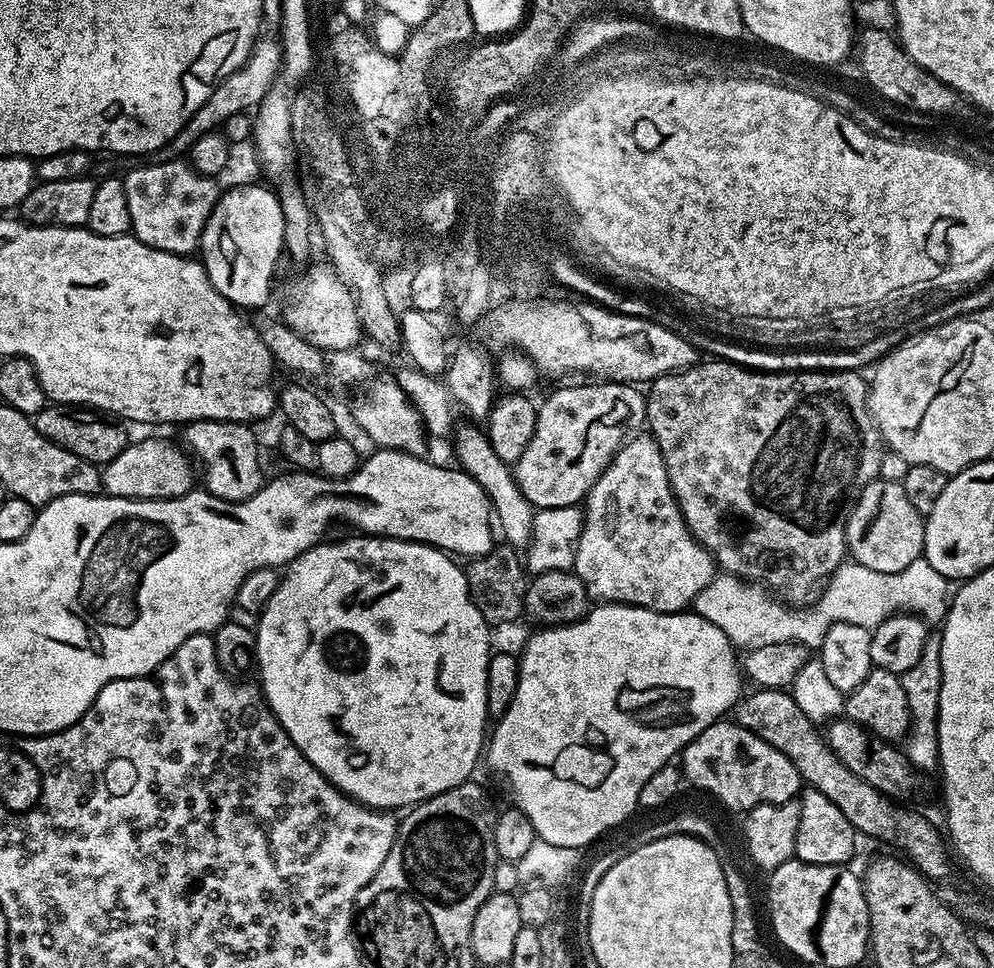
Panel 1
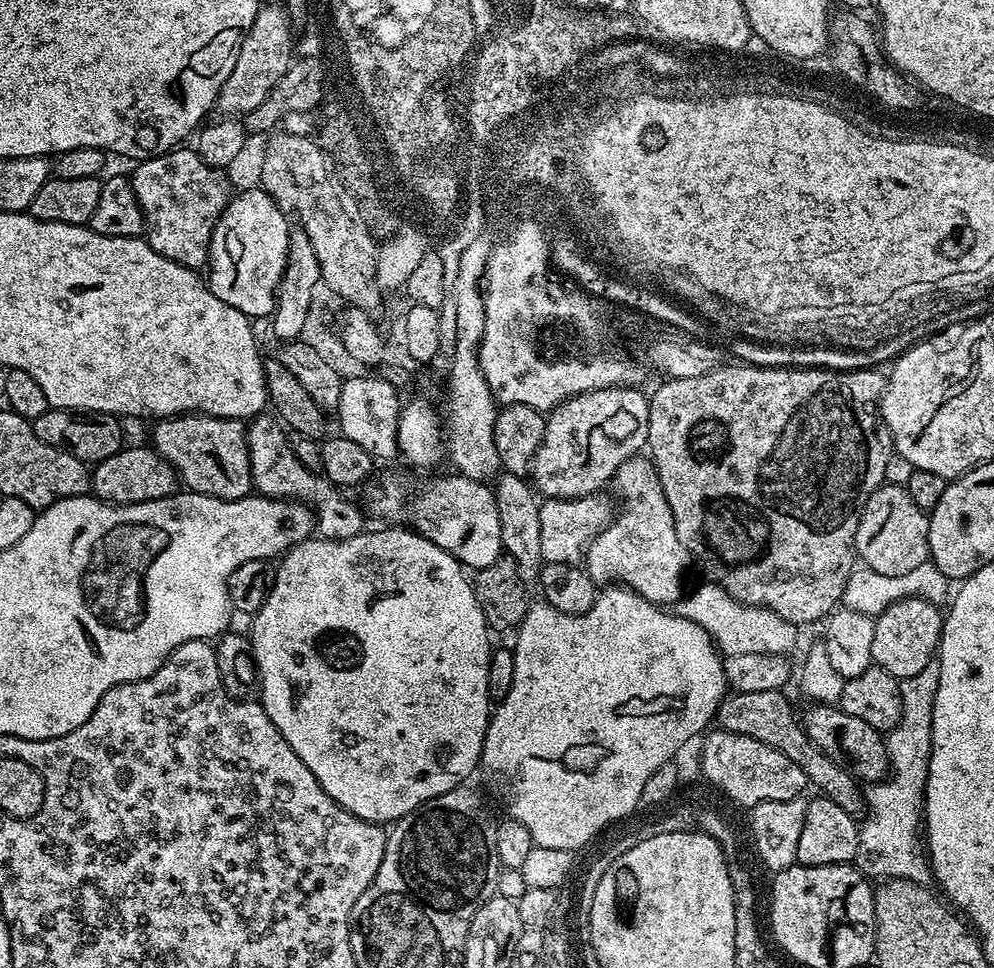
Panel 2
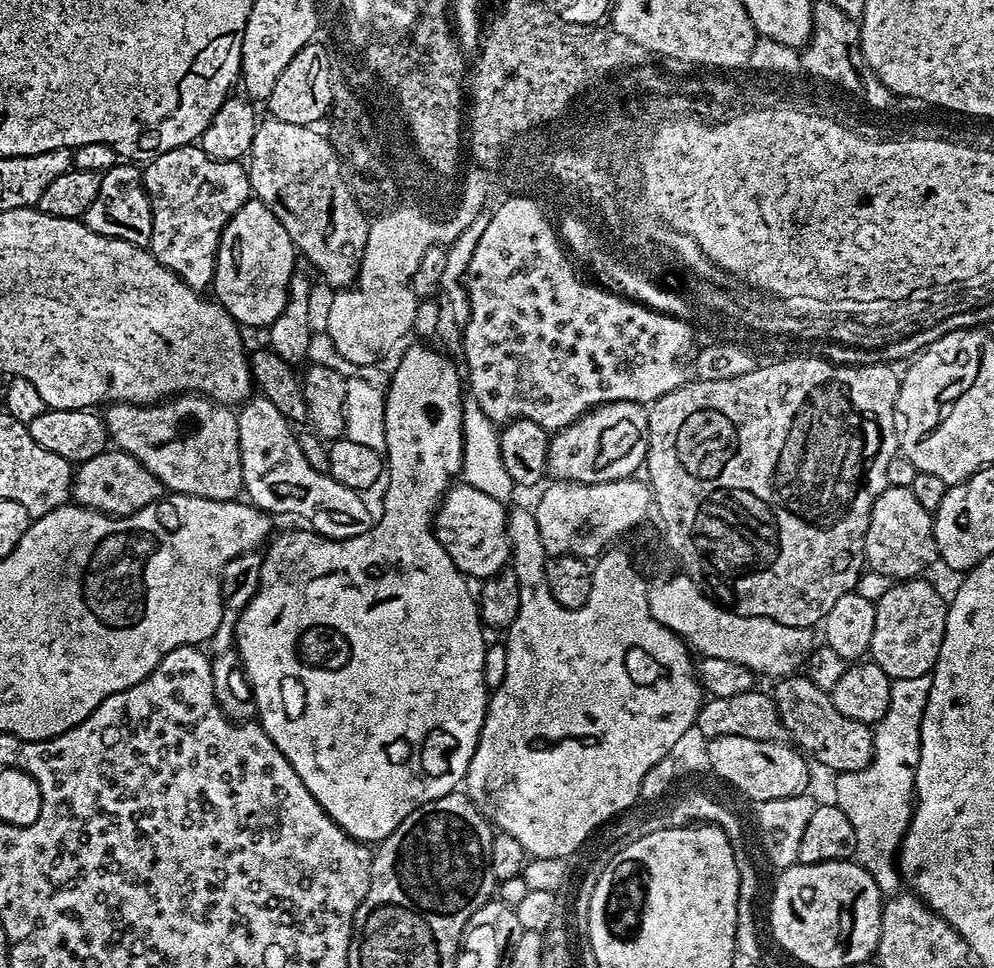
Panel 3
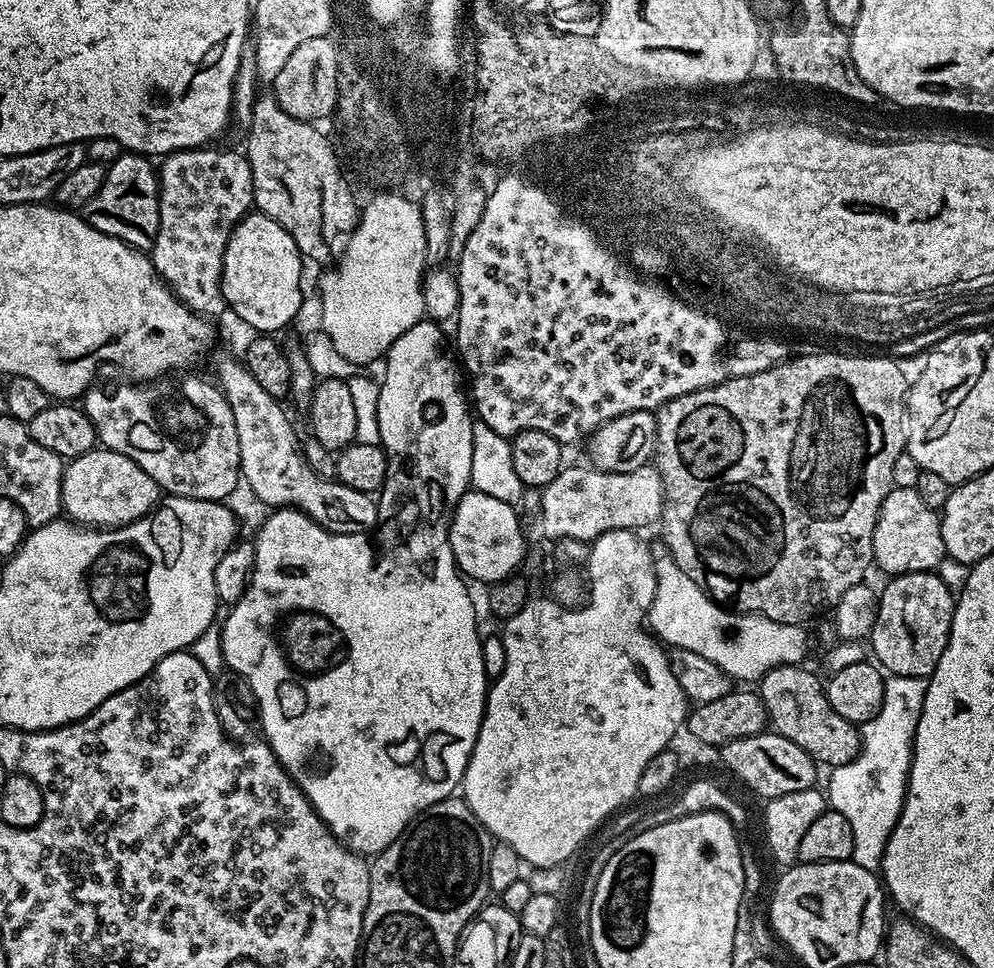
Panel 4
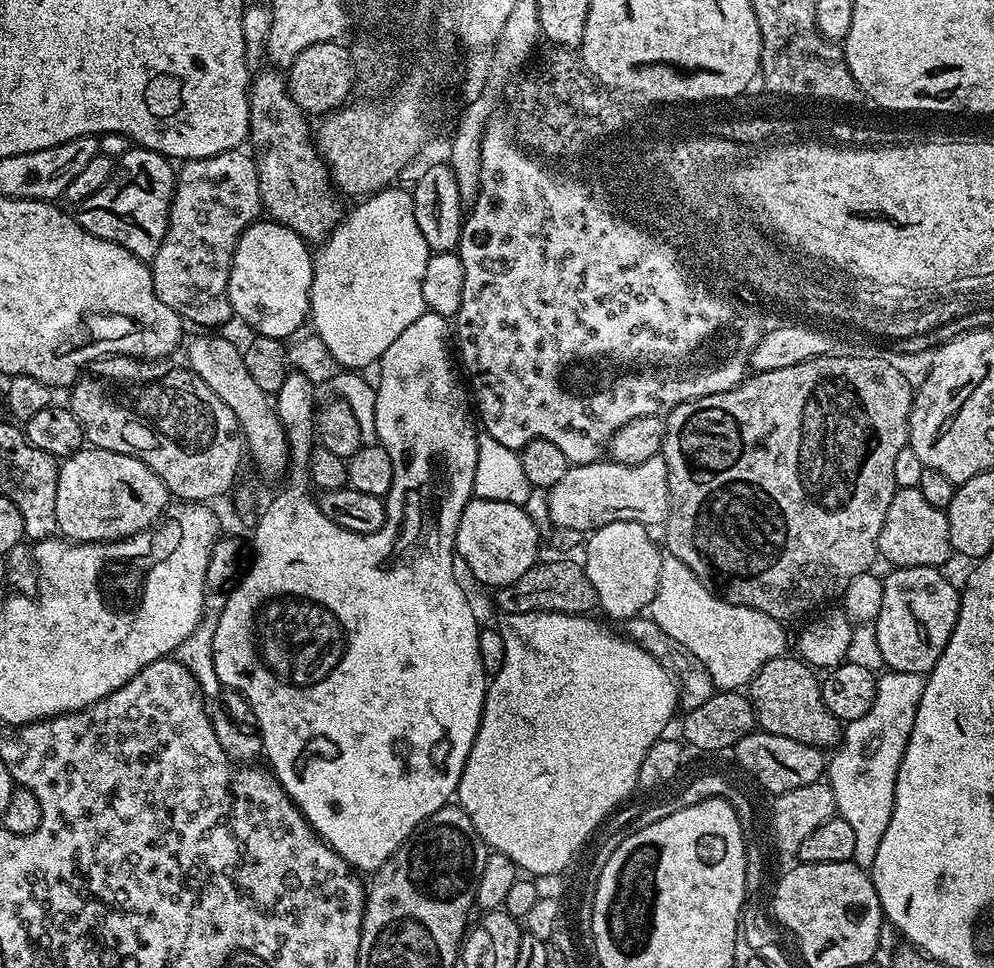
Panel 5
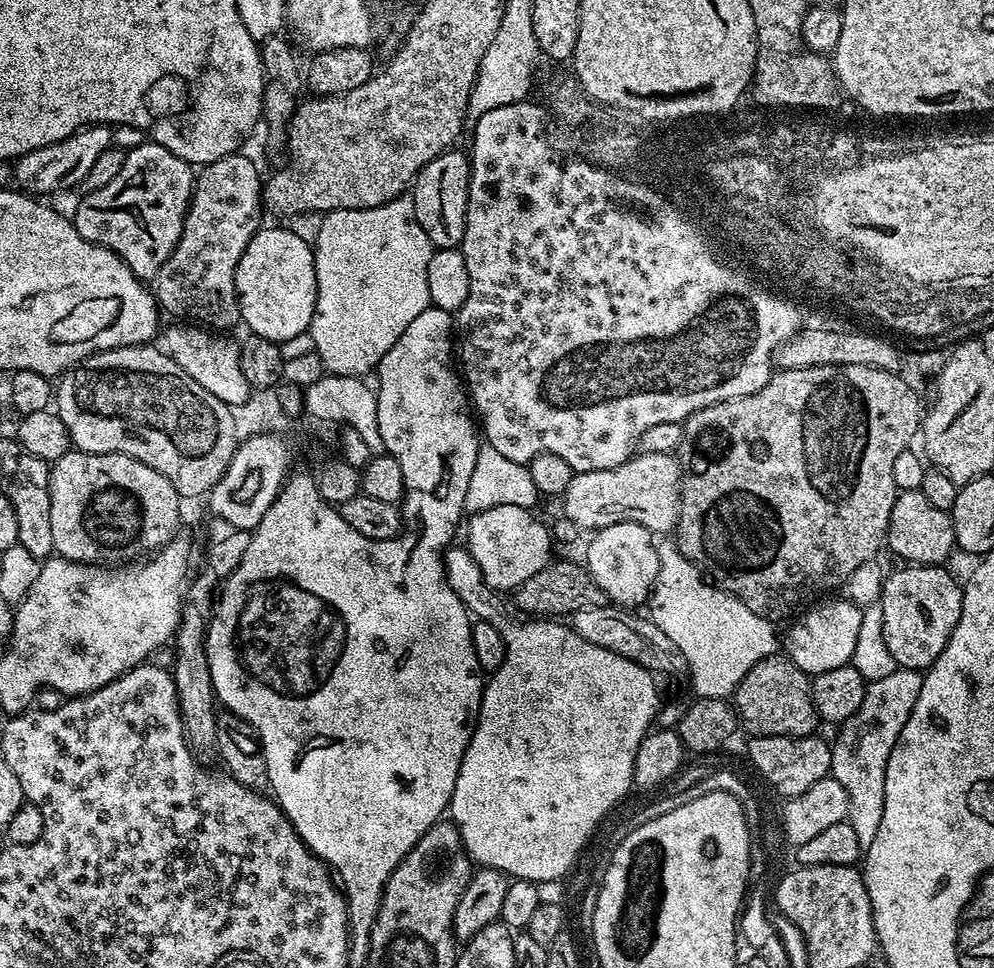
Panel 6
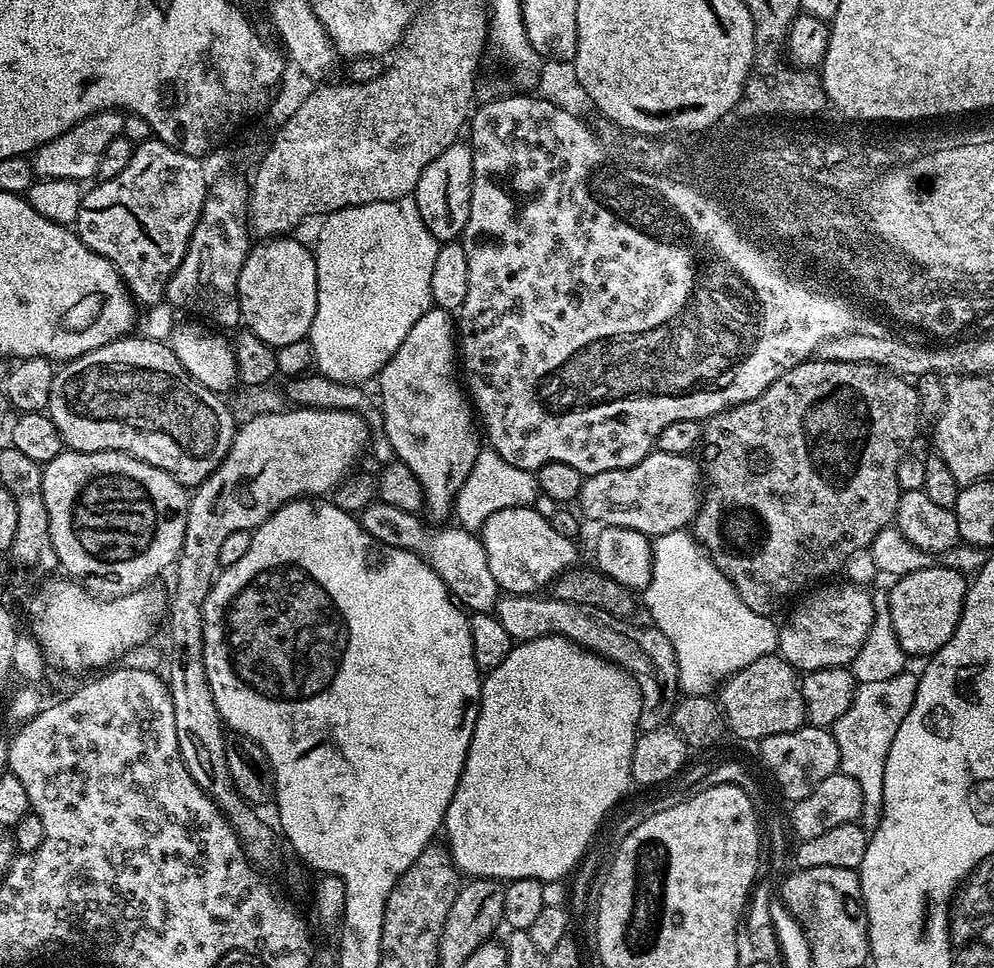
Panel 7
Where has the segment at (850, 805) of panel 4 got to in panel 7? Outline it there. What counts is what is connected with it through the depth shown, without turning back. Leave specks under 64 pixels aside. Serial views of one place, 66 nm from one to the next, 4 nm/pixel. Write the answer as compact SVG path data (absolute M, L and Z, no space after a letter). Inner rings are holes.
M905 670L882 682L860 684L850 702L850 710L846 710L846 714L842 714L842 718L838 718L834 725L840 755L839 771L854 778L854 782L862 790L860 820L865 829L876 828L880 815L884 813L886 754L890 754L890 742L894 742L898 726L902 726L906 714L910 714L910 706L914 706L917 679L915 671L912 673L911 670Z

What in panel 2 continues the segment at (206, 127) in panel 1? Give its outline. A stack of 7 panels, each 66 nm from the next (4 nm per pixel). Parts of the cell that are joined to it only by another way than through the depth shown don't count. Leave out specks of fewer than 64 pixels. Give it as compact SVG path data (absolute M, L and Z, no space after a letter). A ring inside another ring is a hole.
M261 7L250 30L244 34L234 70L230 70L230 78L226 78L226 82L222 82L218 90L214 108L217 113L220 111L221 117L242 118L247 112L253 112L258 106L262 106L270 90L274 90L276 83L288 72L294 59L292 28L288 25L289 13L283 7L280 8Z

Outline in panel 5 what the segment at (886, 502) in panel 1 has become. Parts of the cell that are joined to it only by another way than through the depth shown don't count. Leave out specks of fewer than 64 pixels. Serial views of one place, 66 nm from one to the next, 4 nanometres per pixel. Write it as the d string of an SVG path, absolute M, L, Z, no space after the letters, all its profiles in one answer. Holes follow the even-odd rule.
M897 488L894 498L890 502L890 510L886 510L886 522L882 522L882 534L878 538L880 547L879 555L889 560L889 565L897 568L909 568L910 566L930 566L940 568L948 559L954 556L952 543L950 542L950 526L948 525L948 513L938 506L930 506L926 498L920 493L919 488Z

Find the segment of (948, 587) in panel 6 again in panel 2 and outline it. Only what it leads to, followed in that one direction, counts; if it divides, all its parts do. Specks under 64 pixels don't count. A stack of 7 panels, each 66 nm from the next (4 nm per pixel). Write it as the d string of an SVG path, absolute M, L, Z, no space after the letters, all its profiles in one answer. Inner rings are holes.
M918 596L906 597L889 605L875 617L875 622L872 643L872 662L875 667L886 670L886 674L902 681L918 674L922 666L933 663L944 629L944 616L935 603Z

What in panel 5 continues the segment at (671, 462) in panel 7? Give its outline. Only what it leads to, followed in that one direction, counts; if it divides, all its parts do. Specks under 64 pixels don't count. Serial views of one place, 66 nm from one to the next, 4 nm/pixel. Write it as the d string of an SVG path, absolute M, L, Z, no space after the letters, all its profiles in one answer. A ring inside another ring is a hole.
M663 455L641 464L617 464L601 458L592 464L574 464L553 488L547 489L548 516L556 528L588 534L610 522L638 522L645 526L663 525L668 518L668 471Z

